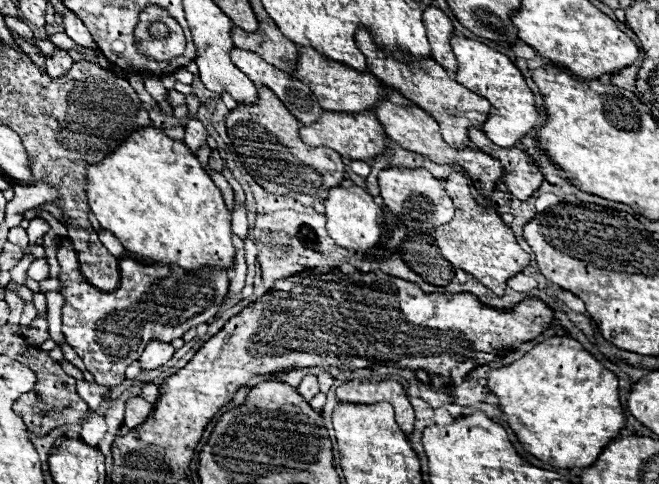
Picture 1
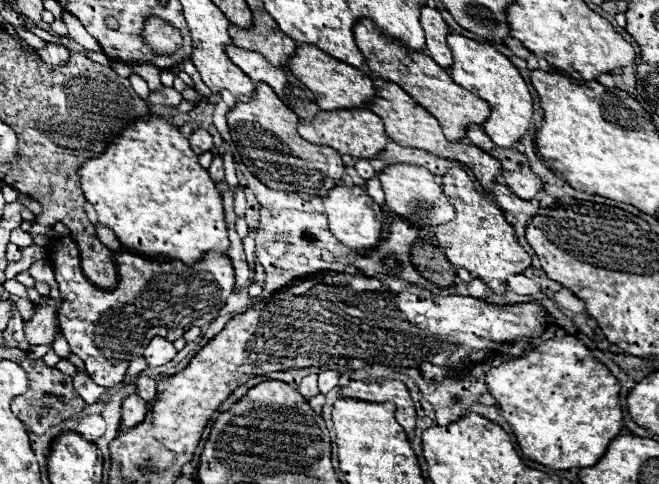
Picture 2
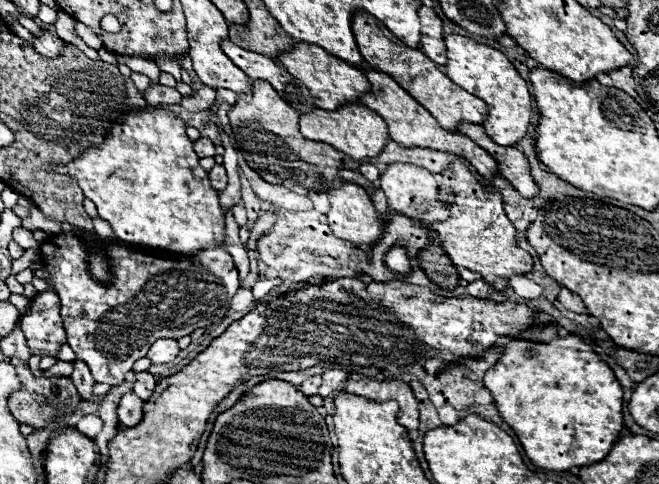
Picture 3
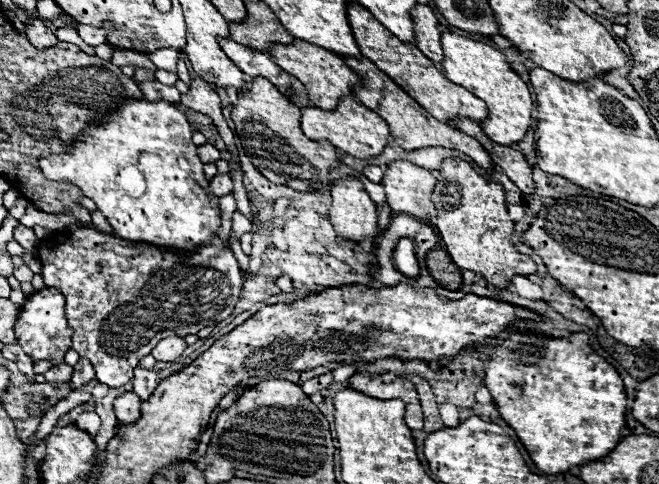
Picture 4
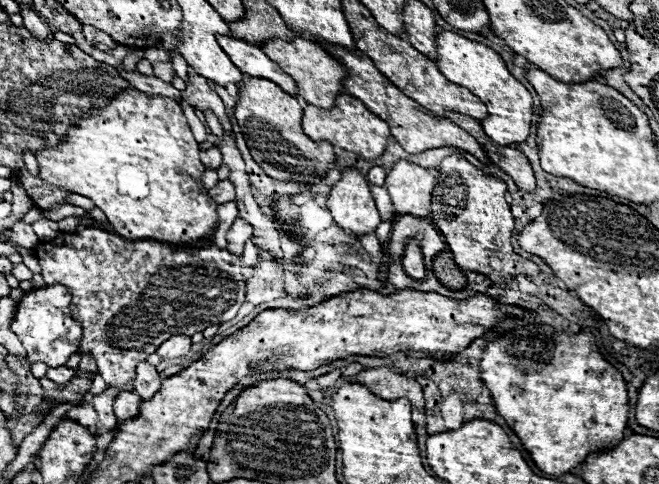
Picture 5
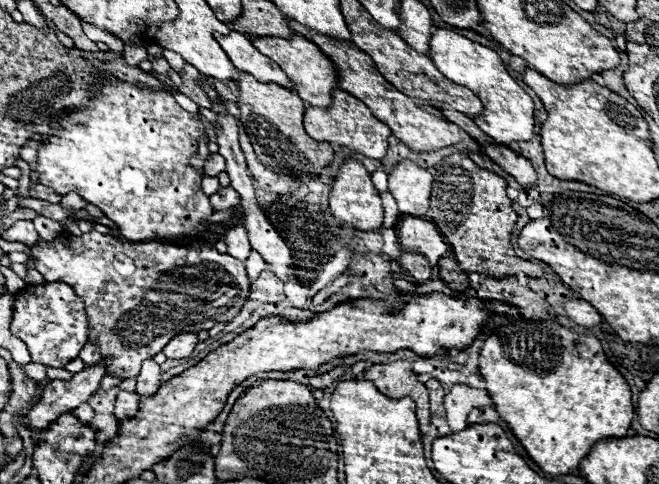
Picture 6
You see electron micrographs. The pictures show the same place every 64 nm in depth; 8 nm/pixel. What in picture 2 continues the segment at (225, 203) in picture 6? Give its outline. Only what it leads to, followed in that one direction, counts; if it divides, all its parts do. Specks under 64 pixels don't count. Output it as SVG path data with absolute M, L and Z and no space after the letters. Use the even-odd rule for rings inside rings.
M214 158L214 160L212 160L212 166L208 168L208 172L210 172L210 178L214 180L214 184L224 182L224 166L222 166L222 158Z

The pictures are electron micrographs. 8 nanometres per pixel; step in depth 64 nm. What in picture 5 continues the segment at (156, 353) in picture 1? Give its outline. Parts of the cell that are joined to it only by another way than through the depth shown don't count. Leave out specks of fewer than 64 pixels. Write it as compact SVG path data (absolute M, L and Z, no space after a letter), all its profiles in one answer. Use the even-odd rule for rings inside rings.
M172 336L170 340L166 340L166 344L162 344L158 348L158 354L164 360L172 360L172 358L182 358L190 352L192 348L192 338L190 336Z

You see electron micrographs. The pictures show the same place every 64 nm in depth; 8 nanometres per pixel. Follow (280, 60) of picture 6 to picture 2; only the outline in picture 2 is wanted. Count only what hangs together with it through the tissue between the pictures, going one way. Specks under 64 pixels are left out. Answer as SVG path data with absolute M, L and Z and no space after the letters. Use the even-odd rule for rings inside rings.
M298 44L296 54L288 58L288 70L314 92L316 104L328 112L344 110L344 108L362 108L368 100L372 100L376 92L372 80L364 72L348 64L342 64L332 56L326 56L326 52L310 44Z

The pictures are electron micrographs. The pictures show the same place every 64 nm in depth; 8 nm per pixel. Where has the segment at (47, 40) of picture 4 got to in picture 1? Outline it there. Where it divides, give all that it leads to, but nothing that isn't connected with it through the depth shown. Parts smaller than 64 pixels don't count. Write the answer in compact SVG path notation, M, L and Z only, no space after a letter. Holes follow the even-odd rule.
M54 48L54 56L46 56L46 72L48 72L48 76L54 76L54 78L68 72L68 68L72 68L72 64L74 64L74 60L62 48Z

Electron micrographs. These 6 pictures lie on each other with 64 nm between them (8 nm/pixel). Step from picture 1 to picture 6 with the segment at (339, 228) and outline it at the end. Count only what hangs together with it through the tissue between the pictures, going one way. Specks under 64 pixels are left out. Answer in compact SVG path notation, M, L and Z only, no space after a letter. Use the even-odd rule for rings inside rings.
M346 158L346 162L342 162L342 166L334 178L328 202L330 202L332 214L338 220L342 220L342 222L346 222L358 230L370 232L370 230L380 228L384 222L384 208L382 208L378 190L374 188L374 184L370 180L370 172L356 158Z

